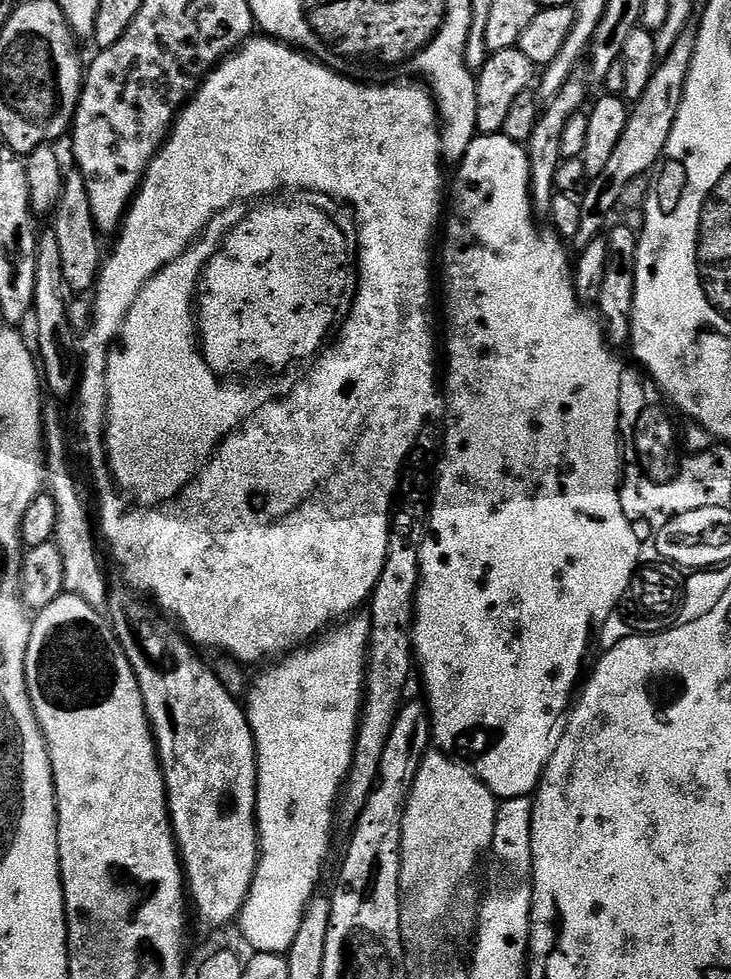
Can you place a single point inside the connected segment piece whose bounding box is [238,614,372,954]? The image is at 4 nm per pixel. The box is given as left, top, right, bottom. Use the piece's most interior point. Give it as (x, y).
(304, 710)

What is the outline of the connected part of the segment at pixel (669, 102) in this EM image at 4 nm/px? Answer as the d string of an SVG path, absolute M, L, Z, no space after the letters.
M686 30L678 38L678 42L674 42L670 54L656 64L645 92L631 105L626 130L622 130L622 138L618 138L618 146L614 146L613 156L607 160L602 174L591 177L590 183L583 189L584 200L579 201L581 225L578 226L574 239L577 249L585 248L605 231L604 223L615 208L621 207L624 193L644 178L640 176L647 177L659 165L666 150L666 142L670 138L670 130L674 130L674 118L682 102L682 94L695 49L696 37L691 31Z

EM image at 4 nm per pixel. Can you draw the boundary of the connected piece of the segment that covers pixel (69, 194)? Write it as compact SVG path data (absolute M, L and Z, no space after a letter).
M72 166L63 173L61 194L57 198L54 213L50 219L52 219L50 220L50 226L55 229L56 237L58 238L58 254L62 257L62 274L64 275L65 285L67 285L71 291L73 288L73 293L87 293L89 289L95 285L102 263L102 252L100 256L100 240L102 240L102 236L101 233L96 230L93 211L90 210L90 194L86 190L84 175L81 174L79 168Z

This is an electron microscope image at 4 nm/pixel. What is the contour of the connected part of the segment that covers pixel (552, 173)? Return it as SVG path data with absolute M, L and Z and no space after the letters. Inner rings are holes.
M577 70L572 77L558 90L556 96L547 101L546 107L541 111L540 121L534 126L532 139L526 145L528 161L530 162L530 190L532 191L532 211L537 217L547 217L551 210L552 198L557 194L556 175L558 166L564 159L562 154L562 130L566 130L566 122L574 118L576 112L581 111L589 103L588 91L590 85L583 71Z

